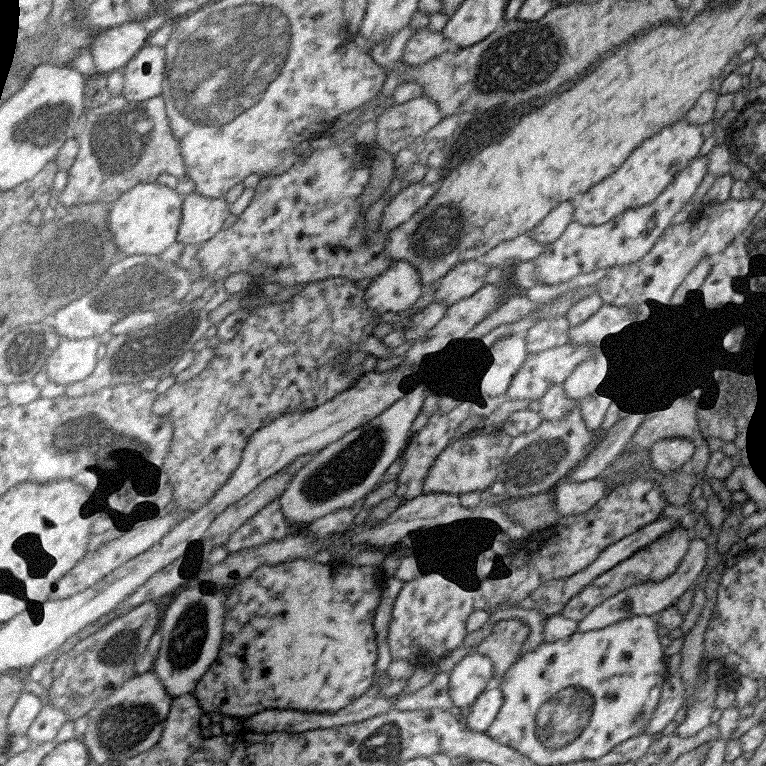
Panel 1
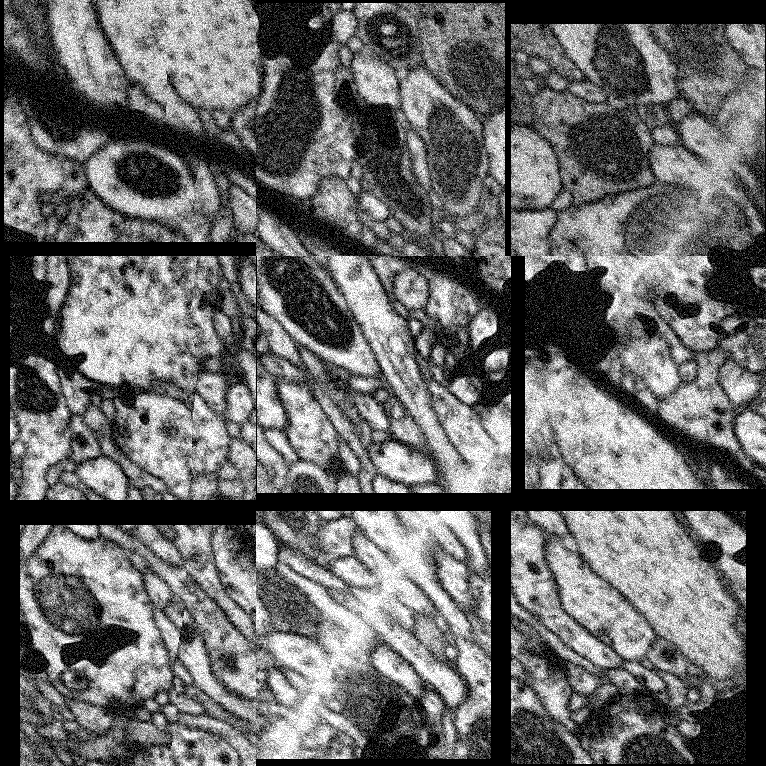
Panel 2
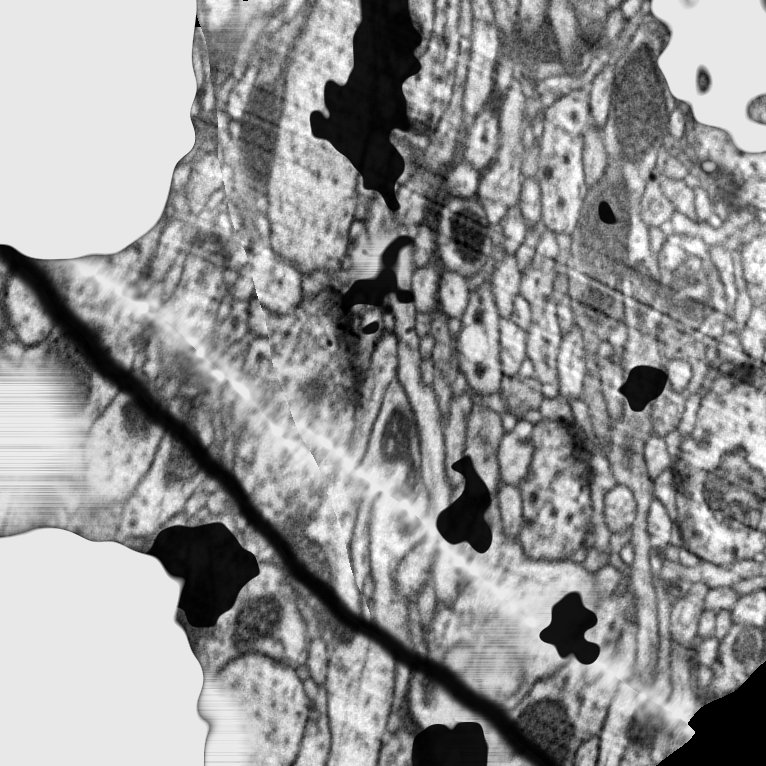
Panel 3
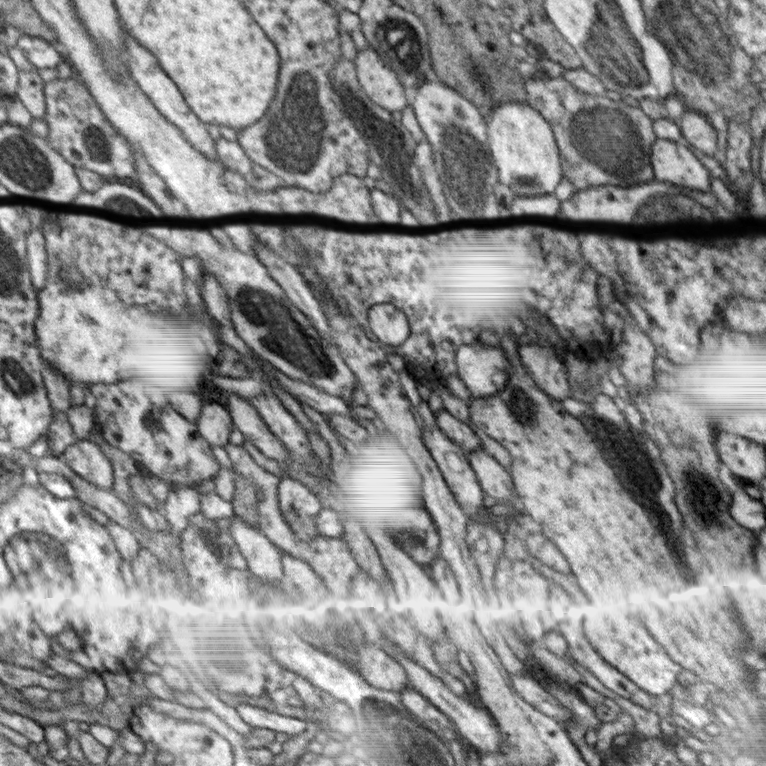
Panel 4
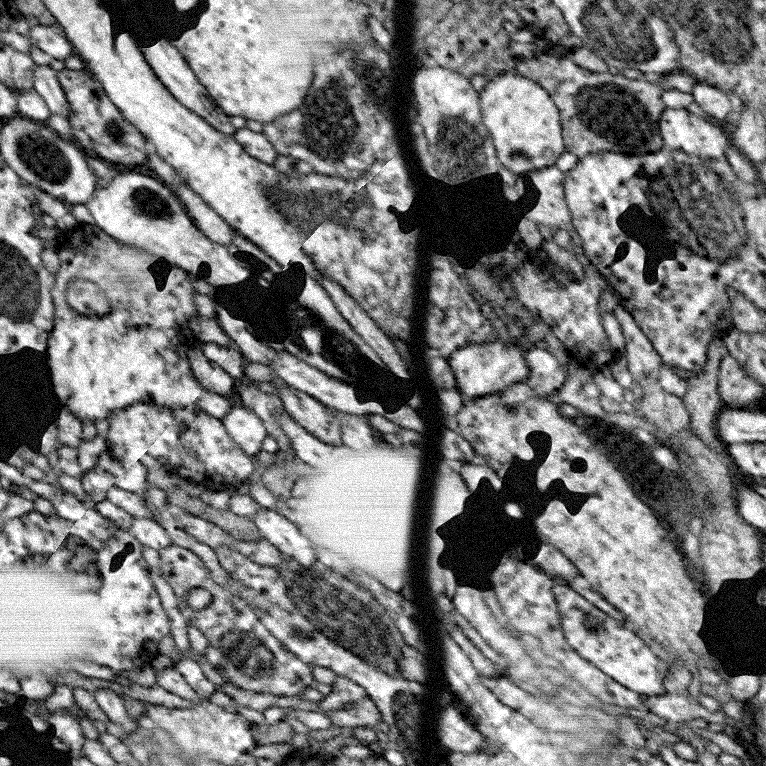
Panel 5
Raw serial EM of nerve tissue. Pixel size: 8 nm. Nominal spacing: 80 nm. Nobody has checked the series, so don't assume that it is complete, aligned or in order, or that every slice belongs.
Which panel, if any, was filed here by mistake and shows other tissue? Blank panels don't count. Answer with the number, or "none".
none

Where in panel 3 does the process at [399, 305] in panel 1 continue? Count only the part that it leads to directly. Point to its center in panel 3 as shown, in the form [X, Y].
[266, 278]

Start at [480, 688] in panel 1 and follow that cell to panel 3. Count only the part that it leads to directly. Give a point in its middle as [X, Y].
[620, 508]

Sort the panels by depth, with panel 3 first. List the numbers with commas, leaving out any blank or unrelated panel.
3, 5, 4, 2, 1

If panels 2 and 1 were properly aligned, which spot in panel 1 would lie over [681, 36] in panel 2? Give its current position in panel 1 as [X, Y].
[20, 64]

